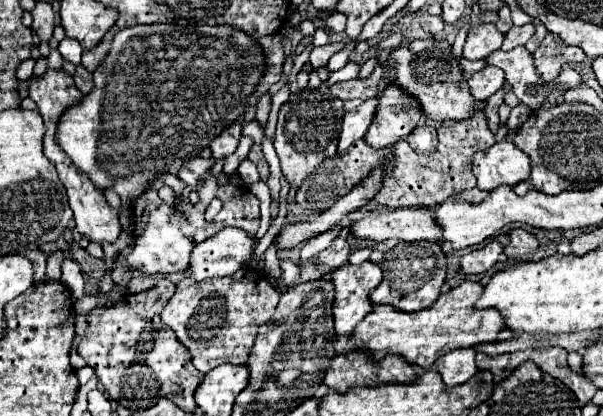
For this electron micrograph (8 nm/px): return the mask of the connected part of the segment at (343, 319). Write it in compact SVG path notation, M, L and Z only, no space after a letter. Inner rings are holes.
M364 262L360 266L346 264L332 274L336 288L334 300L334 328L336 336L350 336L358 322L372 312L370 292L380 284L382 270L374 262Z

